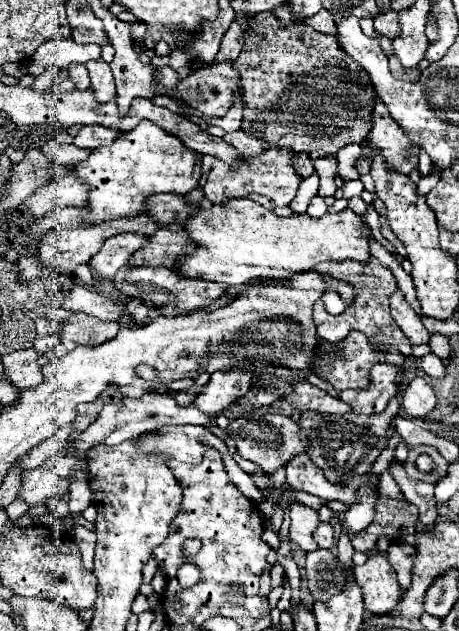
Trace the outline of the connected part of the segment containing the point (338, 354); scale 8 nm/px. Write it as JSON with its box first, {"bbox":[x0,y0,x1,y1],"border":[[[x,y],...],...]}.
{"bbox":[314,330,408,392],"border":[[[352,330],[342,342],[332,344],[324,338],[318,338],[318,346],[316,346],[316,358],[314,358],[314,374],[332,384],[338,392],[344,390],[366,390],[370,386],[370,370],[374,364],[386,362],[386,364],[394,364],[396,366],[396,374],[398,374],[398,386],[402,386],[404,374],[406,374],[406,360],[408,356],[404,356],[400,350],[396,350],[394,346],[390,346],[390,350],[380,350],[376,348],[370,338],[364,332]]]}

